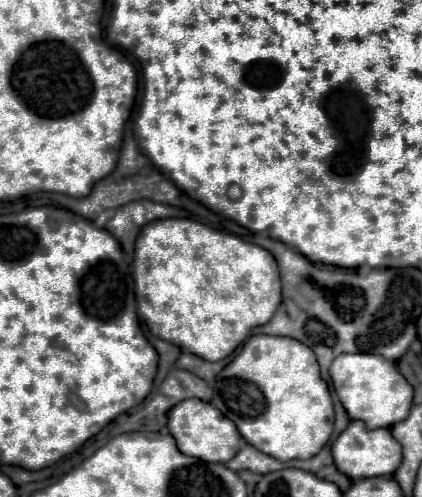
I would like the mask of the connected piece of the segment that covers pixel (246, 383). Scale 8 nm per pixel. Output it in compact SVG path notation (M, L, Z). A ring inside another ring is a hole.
M265 334L251 336L243 344L239 354L219 372L211 404L217 410L221 410L223 416L235 422L239 434L251 446L263 450L263 454L279 458L281 462L293 458L305 460L315 456L325 446L325 442L333 432L333 420L335 420L333 402L327 384L319 376L319 364L315 360L315 354L293 338L265 336Z

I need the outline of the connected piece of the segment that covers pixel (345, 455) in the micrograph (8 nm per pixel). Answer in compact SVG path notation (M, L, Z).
M351 420L349 426L337 436L337 440L331 446L331 454L333 454L337 470L349 476L351 480L373 478L373 476L391 476L401 462L399 442L391 438L389 430L367 430L363 422L355 422L355 420Z

